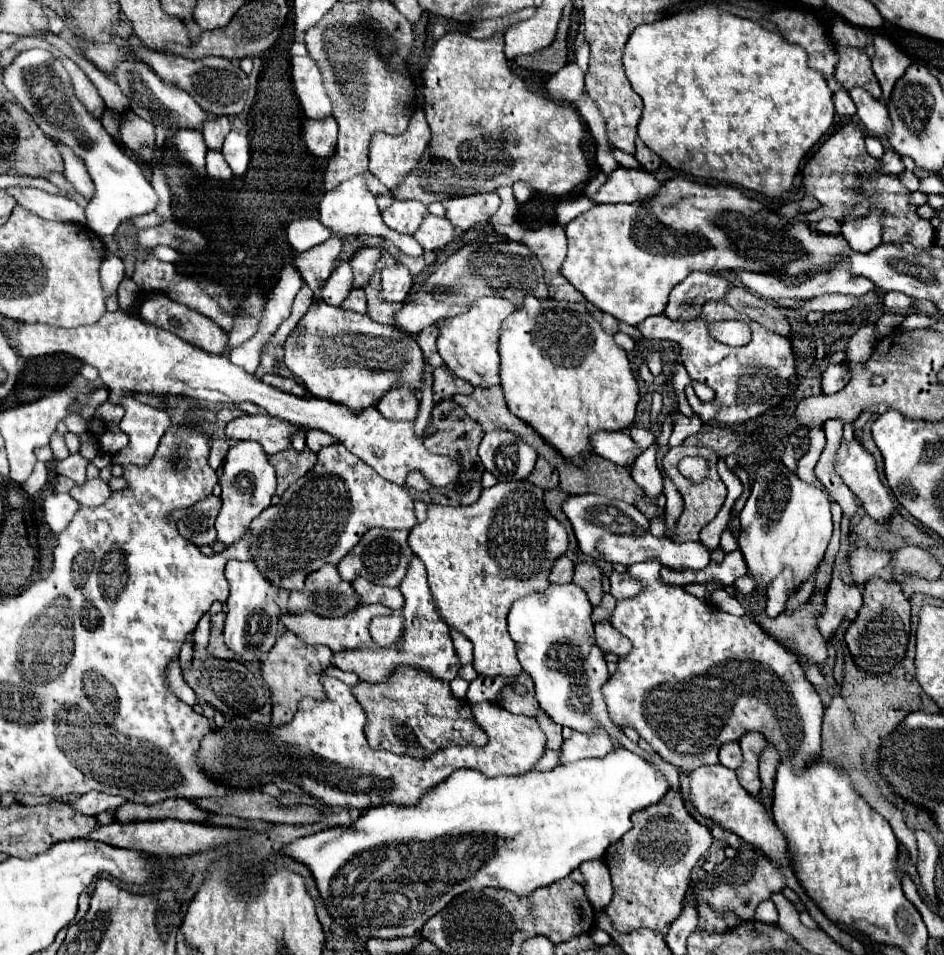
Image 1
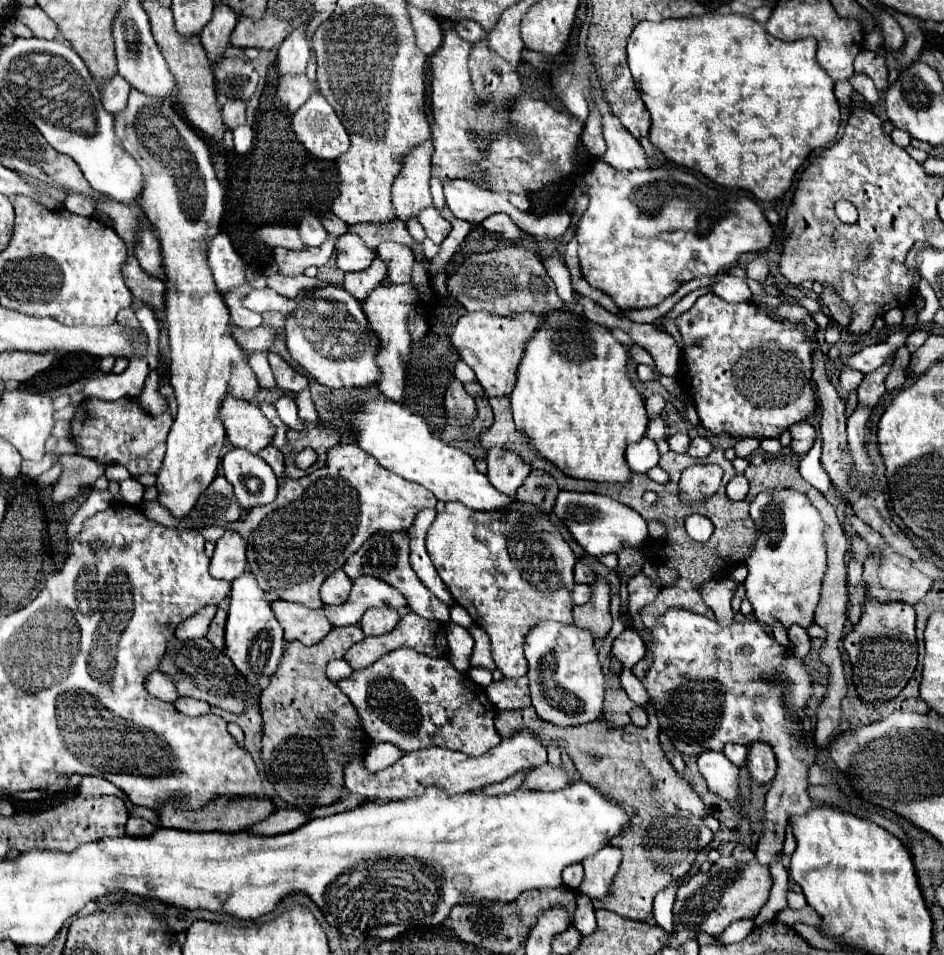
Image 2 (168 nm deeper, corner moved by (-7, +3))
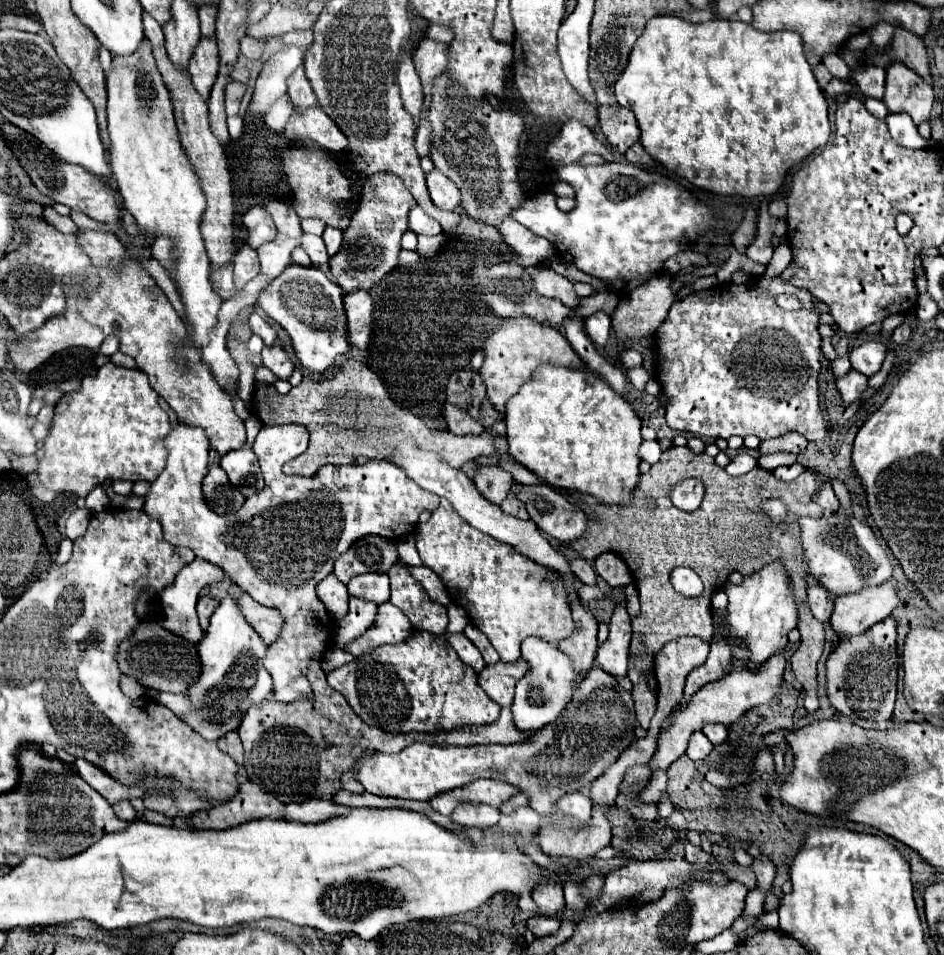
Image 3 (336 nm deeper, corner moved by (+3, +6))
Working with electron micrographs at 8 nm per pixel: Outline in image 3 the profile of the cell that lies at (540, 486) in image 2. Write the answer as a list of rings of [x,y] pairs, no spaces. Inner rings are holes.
[[[508,493],[506,501],[500,505],[500,509],[502,509],[504,513],[508,513],[508,515],[518,517],[518,519],[528,519],[528,513],[526,513],[526,509],[524,509],[524,503],[518,501],[516,495],[512,495],[512,493]]]

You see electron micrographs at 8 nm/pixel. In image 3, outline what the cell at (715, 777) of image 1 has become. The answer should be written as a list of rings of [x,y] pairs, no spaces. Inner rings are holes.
[[[698,731],[698,733],[692,733],[686,755],[688,755],[692,761],[700,761],[700,759],[708,757],[708,753],[712,751],[712,747],[714,747],[714,745],[710,745],[708,737],[706,737],[702,731]]]

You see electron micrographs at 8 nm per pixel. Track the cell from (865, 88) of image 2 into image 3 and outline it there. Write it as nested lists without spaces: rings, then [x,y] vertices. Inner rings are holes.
[[[826,53],[826,57],[822,57],[822,63],[828,67],[828,71],[838,77],[838,79],[848,79],[850,75],[850,67],[836,55],[836,53]]]

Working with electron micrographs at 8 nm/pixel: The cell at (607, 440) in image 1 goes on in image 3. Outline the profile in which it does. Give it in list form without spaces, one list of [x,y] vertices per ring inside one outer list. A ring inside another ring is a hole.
[[[642,441],[642,445],[640,445],[642,461],[648,461],[652,465],[652,463],[660,461],[660,455],[662,455],[662,449],[660,449],[658,441]]]

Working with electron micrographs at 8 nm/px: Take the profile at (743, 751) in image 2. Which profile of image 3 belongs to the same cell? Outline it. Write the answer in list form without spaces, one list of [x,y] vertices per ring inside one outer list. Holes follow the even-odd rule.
[[[706,723],[706,725],[702,727],[702,731],[704,731],[704,735],[712,741],[712,745],[720,745],[720,743],[724,743],[726,737],[728,737],[728,729],[726,729],[722,723]]]

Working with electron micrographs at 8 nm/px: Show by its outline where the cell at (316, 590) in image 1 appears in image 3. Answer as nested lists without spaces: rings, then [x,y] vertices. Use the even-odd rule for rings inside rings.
[[[330,573],[324,581],[320,581],[316,591],[318,591],[320,601],[326,605],[328,613],[336,621],[340,621],[348,613],[348,597],[350,597],[348,589],[346,589],[346,585],[342,581],[336,579],[334,573]]]

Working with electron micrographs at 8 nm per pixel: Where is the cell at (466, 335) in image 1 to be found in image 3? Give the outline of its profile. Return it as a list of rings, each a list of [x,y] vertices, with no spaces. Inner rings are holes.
[[[516,317],[516,319],[506,319],[504,325],[500,325],[498,331],[494,331],[486,341],[486,359],[482,365],[482,379],[488,389],[488,397],[494,403],[494,407],[504,413],[506,401],[518,393],[518,389],[532,379],[534,371],[538,365],[560,365],[560,367],[574,367],[574,369],[586,369],[582,359],[574,353],[574,349],[568,345],[568,341],[554,329],[554,327],[544,327],[540,323],[534,323],[528,317]]]

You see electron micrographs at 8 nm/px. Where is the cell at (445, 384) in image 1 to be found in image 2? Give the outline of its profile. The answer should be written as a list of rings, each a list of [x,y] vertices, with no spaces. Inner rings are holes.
[[[454,380],[454,382],[448,386],[446,398],[444,398],[444,406],[446,406],[448,412],[458,414],[458,418],[466,420],[466,424],[468,424],[468,418],[474,418],[474,416],[476,416],[474,398],[468,396],[468,392],[464,390],[464,386],[462,386],[460,380]]]

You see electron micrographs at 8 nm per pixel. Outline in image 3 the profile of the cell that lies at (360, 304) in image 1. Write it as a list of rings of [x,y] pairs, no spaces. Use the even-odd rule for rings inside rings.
[[[374,175],[366,179],[360,203],[344,231],[342,249],[330,259],[330,271],[344,293],[370,289],[398,265],[400,239],[408,229],[408,211],[412,207],[416,207],[416,201],[400,177]]]

